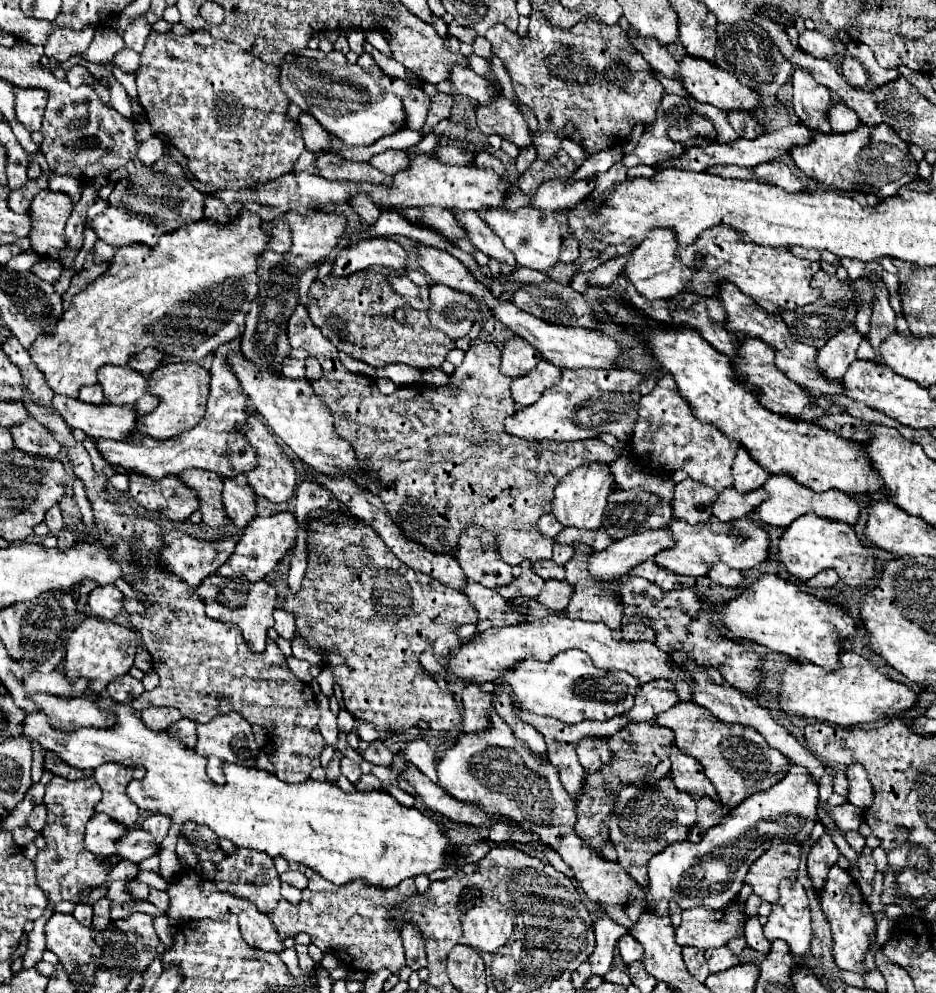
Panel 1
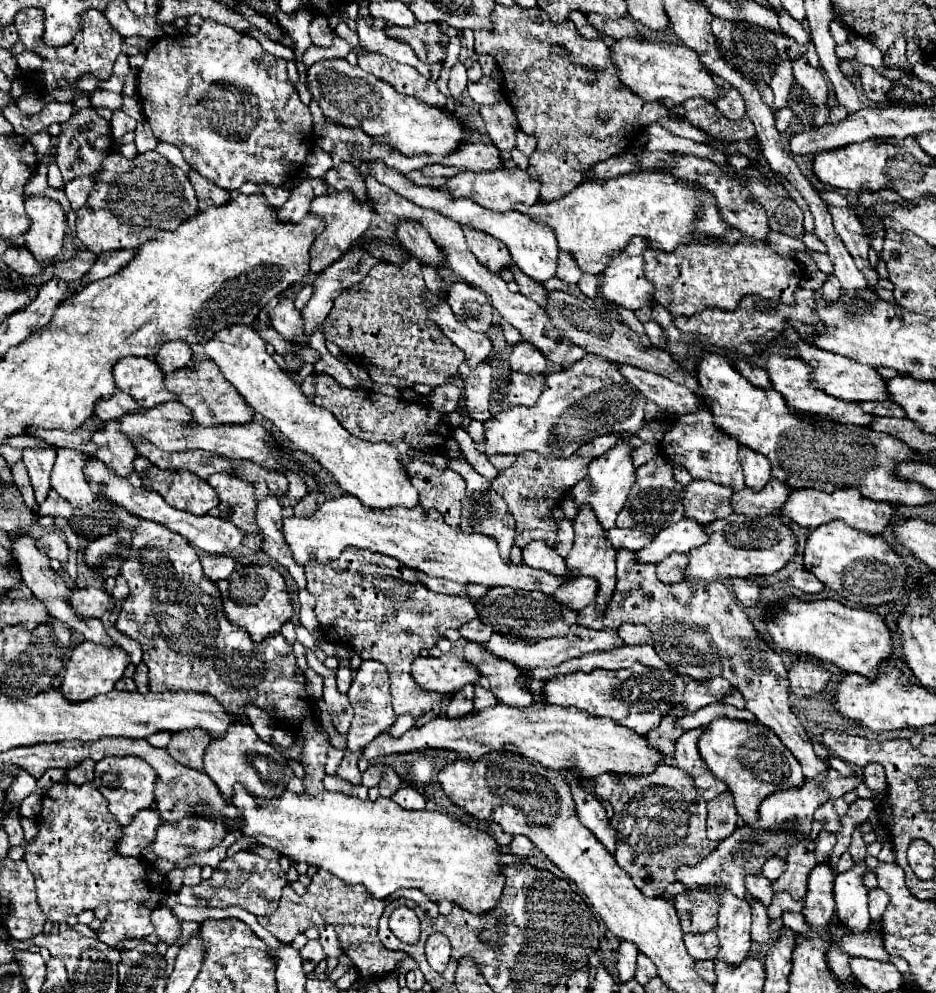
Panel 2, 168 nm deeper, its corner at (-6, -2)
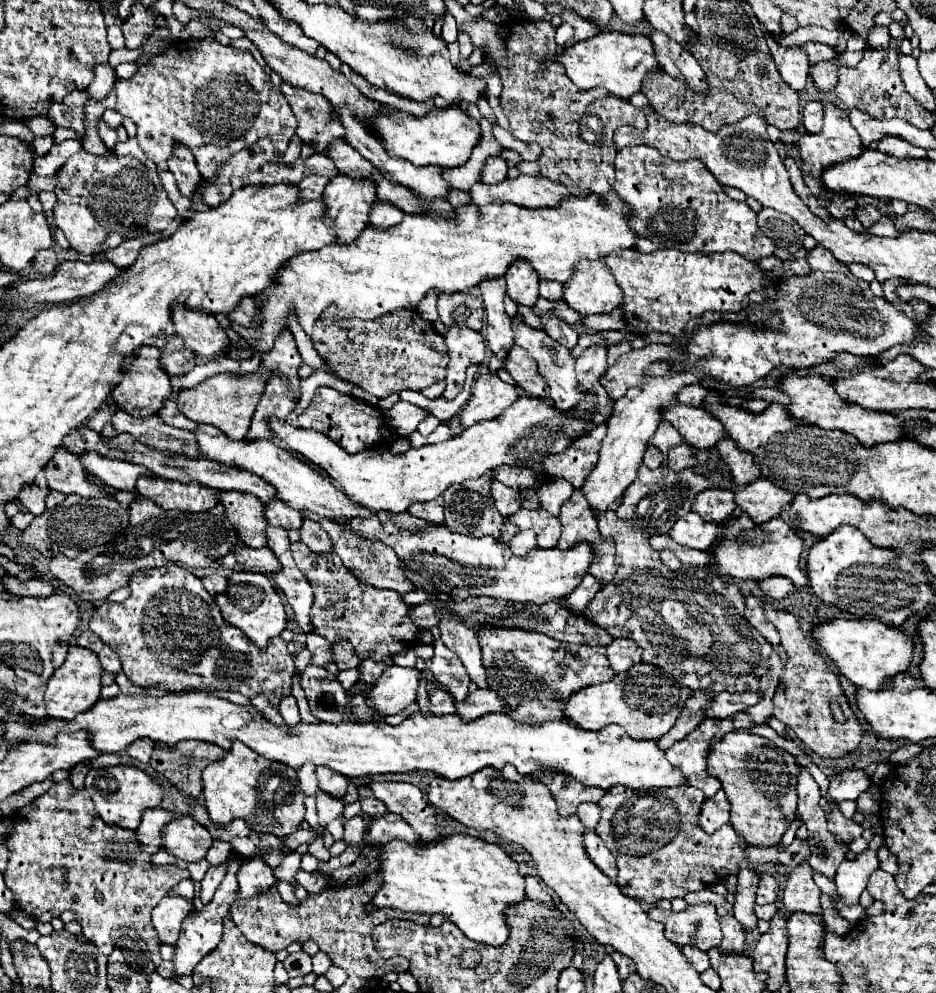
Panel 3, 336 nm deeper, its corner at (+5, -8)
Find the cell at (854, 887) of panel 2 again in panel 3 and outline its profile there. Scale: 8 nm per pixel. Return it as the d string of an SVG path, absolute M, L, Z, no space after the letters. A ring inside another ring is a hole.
M864 850L856 854L854 860L844 860L834 878L842 902L856 904L868 886L868 876L872 876L876 868L880 868L880 860L874 850Z

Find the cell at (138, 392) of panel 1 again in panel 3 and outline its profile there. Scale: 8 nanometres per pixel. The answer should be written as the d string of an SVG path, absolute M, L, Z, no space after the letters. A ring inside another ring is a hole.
M144 346L128 360L128 364L130 366L128 366L128 372L124 374L122 382L112 390L114 402L118 404L120 410L124 410L136 418L146 418L146 416L156 414L162 408L164 400L172 394L170 376L160 368L160 350Z

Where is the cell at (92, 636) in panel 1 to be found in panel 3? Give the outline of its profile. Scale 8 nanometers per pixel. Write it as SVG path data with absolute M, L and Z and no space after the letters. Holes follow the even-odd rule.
M70 646L64 664L52 674L48 688L46 688L46 712L48 718L60 720L74 720L78 712L90 710L100 698L100 662L98 656L82 646Z

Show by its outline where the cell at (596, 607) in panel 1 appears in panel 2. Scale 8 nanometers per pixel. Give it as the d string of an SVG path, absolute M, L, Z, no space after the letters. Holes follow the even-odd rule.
M583 506L573 520L575 524L575 546L571 554L567 556L567 568L575 570L577 576L591 576L597 580L599 590L597 590L597 610L607 610L607 602L611 600L611 594L615 590L615 548L605 540L605 530L599 526L595 514L591 508Z

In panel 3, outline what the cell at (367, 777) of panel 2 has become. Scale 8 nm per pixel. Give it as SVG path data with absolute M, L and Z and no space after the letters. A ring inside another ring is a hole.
M372 782L374 796L386 804L388 810L402 816L422 840L436 840L442 834L436 810L426 802L418 786L406 782Z

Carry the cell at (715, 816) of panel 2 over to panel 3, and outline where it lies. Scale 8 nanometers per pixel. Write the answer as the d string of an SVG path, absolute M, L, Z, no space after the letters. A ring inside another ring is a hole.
M720 790L716 796L706 798L702 812L700 812L700 826L704 828L704 832L714 832L720 826L730 824L730 802L726 800L724 792Z

